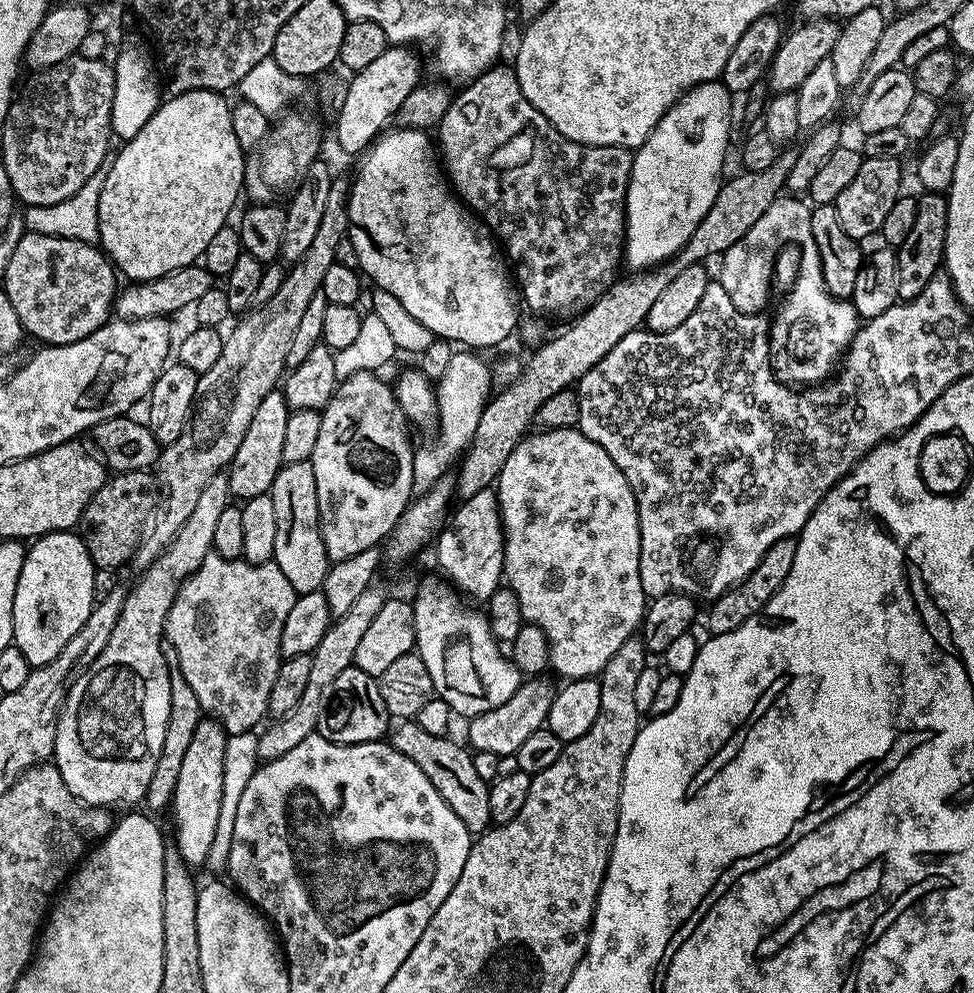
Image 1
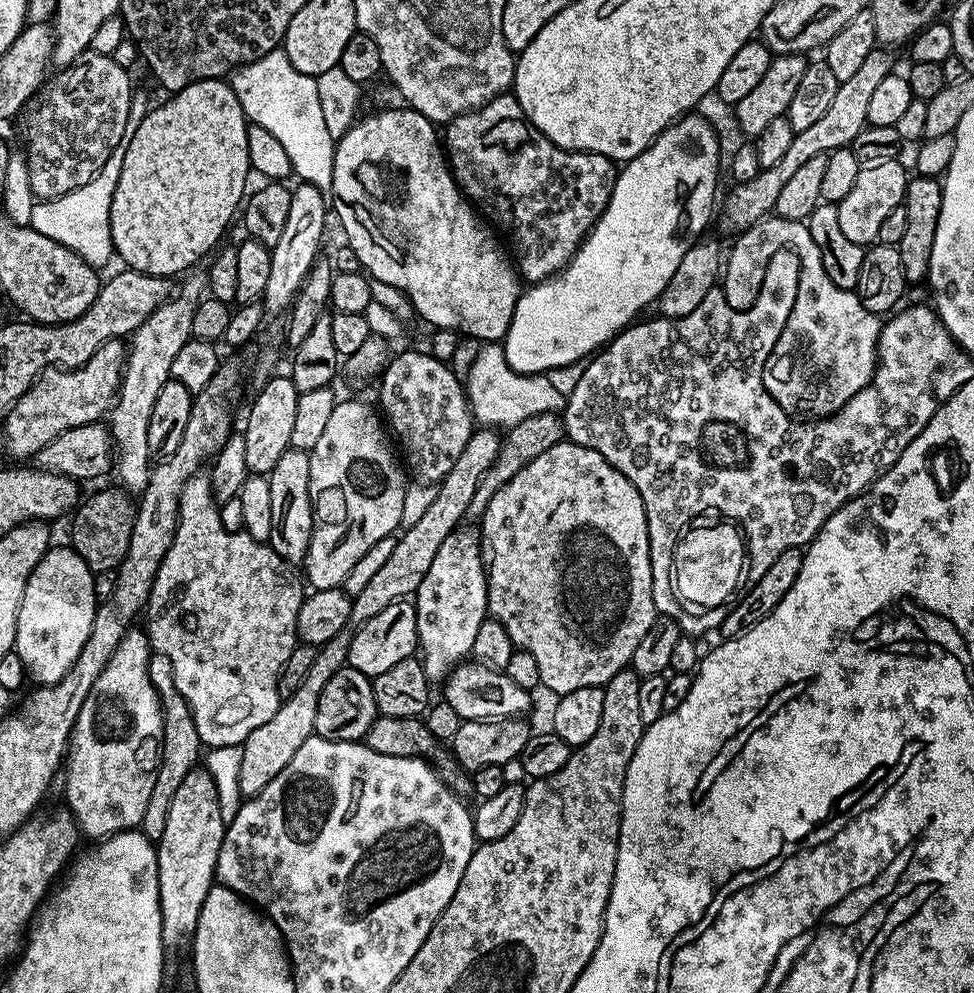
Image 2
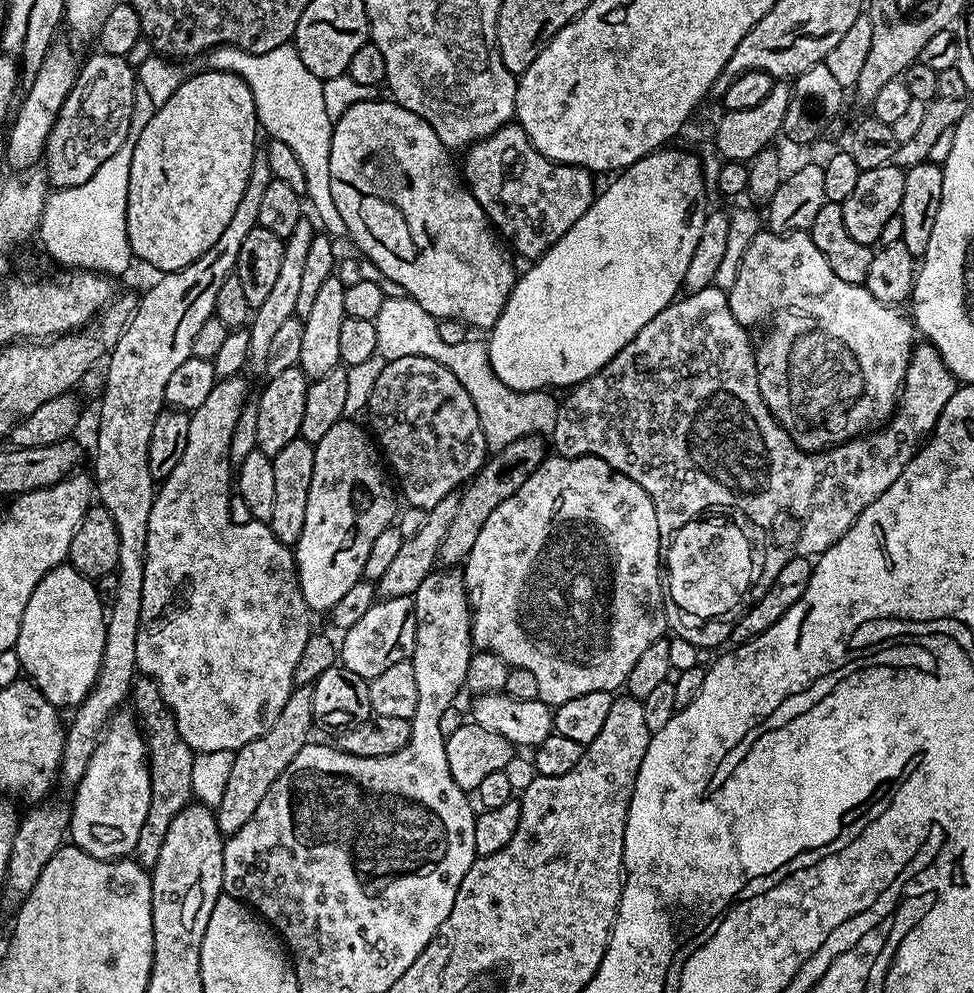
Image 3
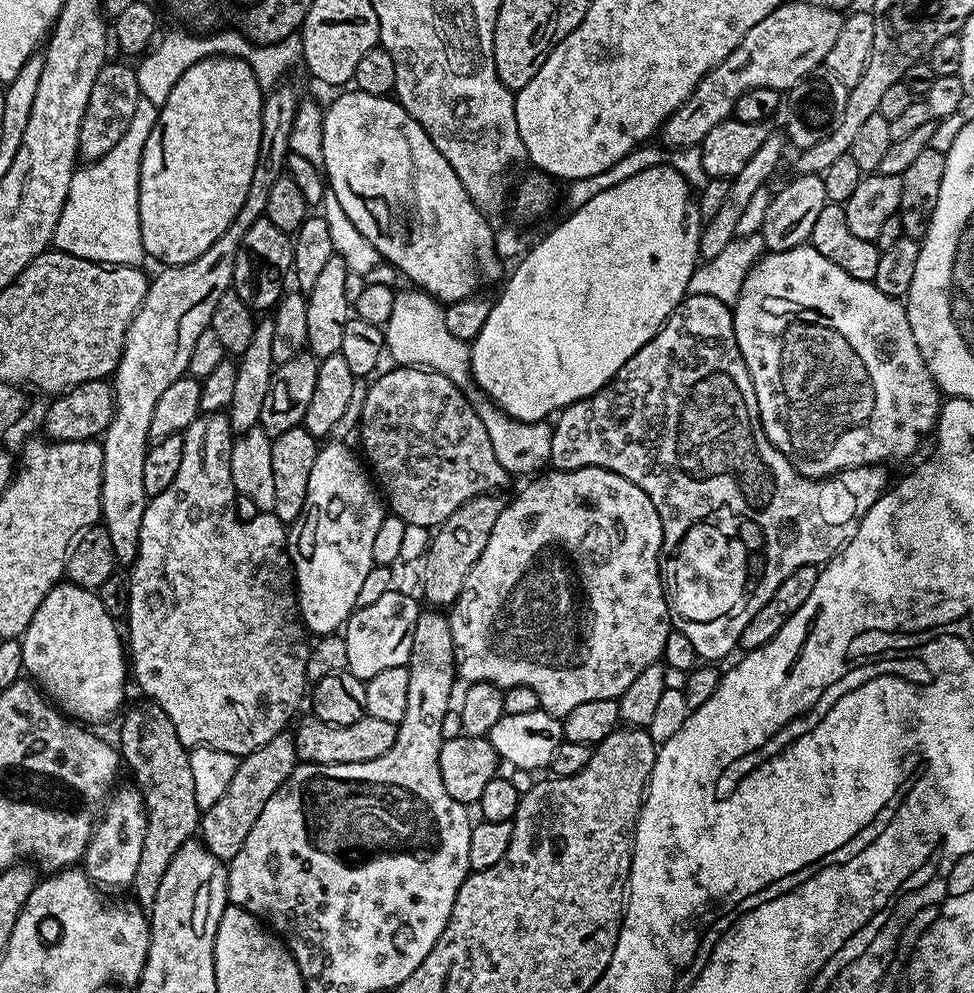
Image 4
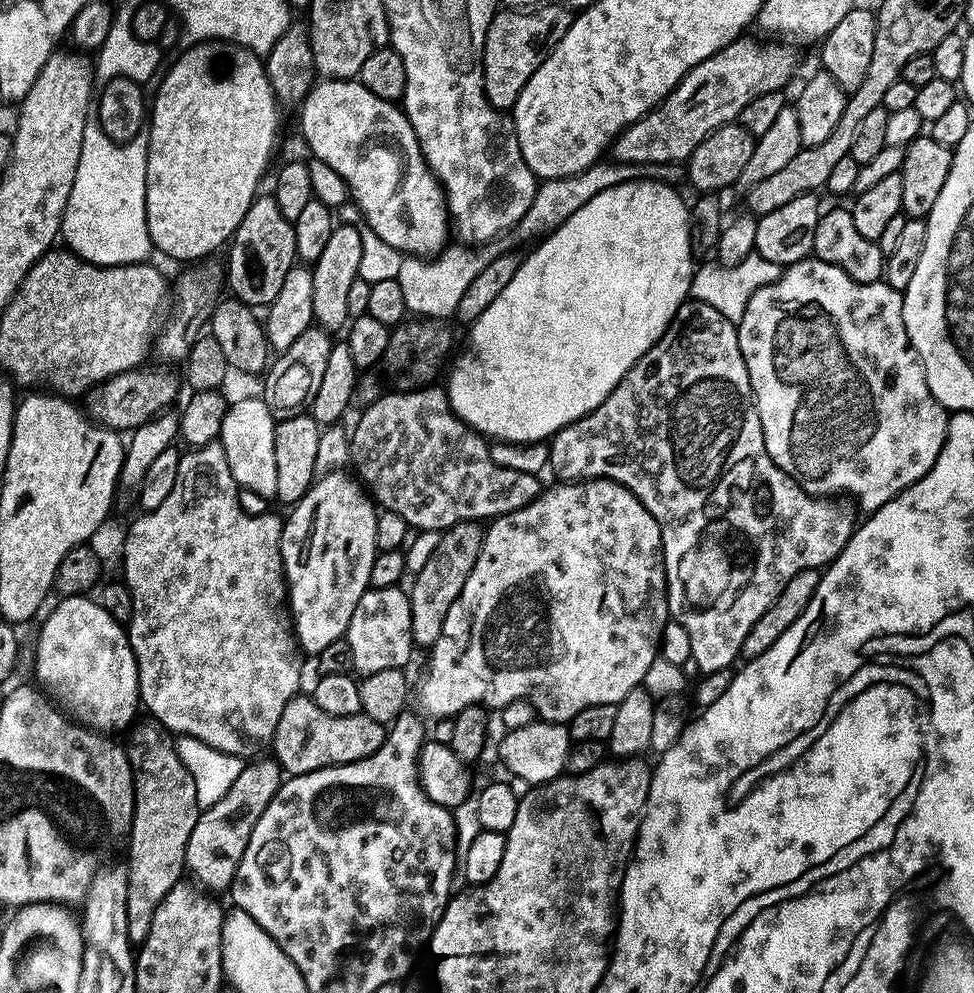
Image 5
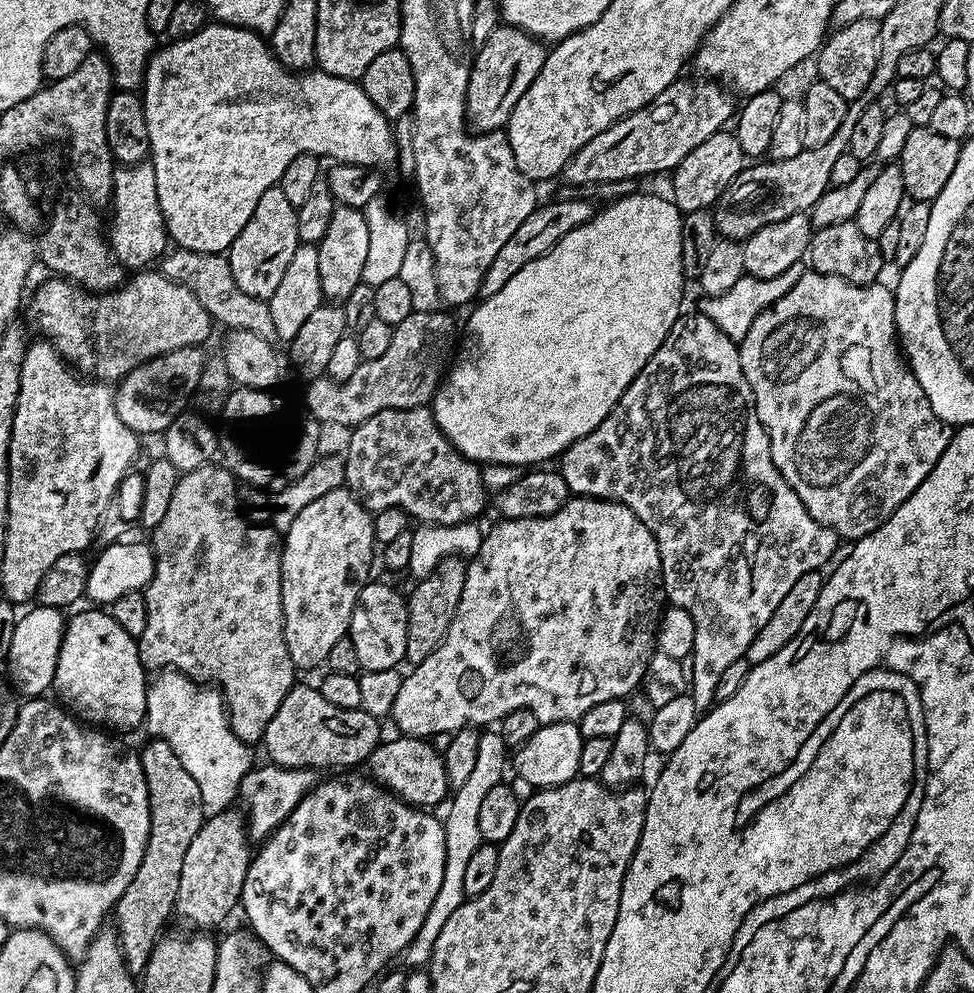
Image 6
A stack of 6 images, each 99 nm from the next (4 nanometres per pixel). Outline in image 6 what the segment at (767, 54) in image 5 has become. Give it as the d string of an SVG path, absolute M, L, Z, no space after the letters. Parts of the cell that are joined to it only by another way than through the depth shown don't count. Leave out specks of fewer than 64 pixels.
M711 78L695 79L675 80L670 87L662 90L662 94L658 94L658 98L654 98L654 102L650 102L642 110L631 112L626 118L622 118L611 124L606 130L602 130L602 134L590 138L590 142L586 142L586 146L582 146L582 150L578 150L572 155L570 162L566 162L562 180L568 184L595 186L618 179L639 181L643 178L642 176L648 176L651 172L668 174L675 170L682 162L682 158L686 158L686 154L690 154L690 150L694 150L694 146L702 146L702 142L706 142L706 138L721 131L727 125L724 123L728 119L729 123L734 116L733 93L731 91L723 90L724 92L720 92L721 85Z

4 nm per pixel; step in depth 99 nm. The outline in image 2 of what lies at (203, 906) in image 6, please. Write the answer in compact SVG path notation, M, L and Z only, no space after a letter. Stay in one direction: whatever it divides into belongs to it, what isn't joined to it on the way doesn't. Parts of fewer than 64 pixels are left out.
M345 630L330 638L330 642L319 645L314 666L308 668L302 686L298 686L298 690L294 690L294 694L281 703L274 718L270 718L266 726L258 726L254 734L245 738L242 745L242 766L238 774L241 797L256 796L262 791L270 778L282 774L282 766L286 766L286 762L290 762L290 758L298 754L298 746L302 746L306 738L313 736L316 731L314 718L318 714L318 698L322 698L326 682L330 682L330 678L334 678L334 674L338 674L338 670L347 665L351 641L352 632Z

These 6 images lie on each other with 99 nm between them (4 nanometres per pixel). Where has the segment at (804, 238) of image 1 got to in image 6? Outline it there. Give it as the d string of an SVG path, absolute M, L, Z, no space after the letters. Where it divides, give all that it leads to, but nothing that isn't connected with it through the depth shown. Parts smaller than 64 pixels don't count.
M805 271L798 282L778 302L774 302L766 310L754 318L750 330L744 340L739 341L740 365L742 374L746 374L746 382L750 382L750 390L754 394L756 413L760 419L759 427L768 432L770 450L774 458L774 466L786 478L786 482L798 494L798 498L806 506L808 513L822 526L836 532L837 537L848 539L848 542L861 540L866 534L878 530L882 522L922 486L922 482L934 470L938 458L942 458L942 450L950 442L953 429L938 414L934 414L934 406L930 406L930 398L926 398L926 390L918 382L918 378L908 367L907 359L902 355L896 330L896 298L891 287L883 288L883 283L852 284L837 276L827 276L821 272Z

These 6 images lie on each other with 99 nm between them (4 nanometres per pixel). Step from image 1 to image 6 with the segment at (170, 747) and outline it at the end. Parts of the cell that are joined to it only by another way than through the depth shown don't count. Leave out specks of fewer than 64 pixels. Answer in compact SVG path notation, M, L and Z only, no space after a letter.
M152 738L147 742L149 744L139 749L138 755L150 798L150 838L138 872L130 886L126 886L126 894L118 898L114 909L116 937L120 939L126 966L133 974L143 973L157 940L165 931L164 923L173 919L186 849L206 819L198 782L194 782L191 774L186 774L186 766L182 766L178 754L170 750L165 740Z

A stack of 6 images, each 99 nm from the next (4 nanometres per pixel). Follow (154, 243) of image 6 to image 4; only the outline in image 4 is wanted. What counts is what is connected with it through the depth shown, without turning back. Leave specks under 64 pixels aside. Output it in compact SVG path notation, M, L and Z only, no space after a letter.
M141 95L134 110L134 118L130 122L130 130L122 134L118 146L114 146L114 150L110 150L102 158L85 163L73 172L66 202L52 235L52 244L59 251L74 254L74 258L86 258L96 264L109 266L136 266L141 263L140 259L145 259L138 218L140 167L146 138L150 138L150 130L159 113L160 108L150 102L150 98Z

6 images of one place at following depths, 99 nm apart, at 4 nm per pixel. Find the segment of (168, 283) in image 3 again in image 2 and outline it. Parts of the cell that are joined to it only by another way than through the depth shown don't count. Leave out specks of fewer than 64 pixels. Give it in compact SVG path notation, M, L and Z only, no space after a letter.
M195 272L185 275L184 285L181 288L179 285L175 295L136 328L126 348L124 374L120 377L120 390L116 393L116 403L112 405L110 413L110 431L114 445L115 483L128 494L142 494L146 490L150 471L146 430L150 426L150 414L158 399L158 390L162 390L171 377L171 366L178 350L193 339L191 323L206 288L205 273Z

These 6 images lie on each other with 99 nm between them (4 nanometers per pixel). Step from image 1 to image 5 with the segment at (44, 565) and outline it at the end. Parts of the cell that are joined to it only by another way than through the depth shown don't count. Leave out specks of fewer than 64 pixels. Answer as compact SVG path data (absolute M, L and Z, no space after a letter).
M87 595L65 596L57 601L36 636L36 676L44 683L43 691L61 709L67 710L71 719L86 728L101 734L116 734L112 732L127 729L137 719L136 708L141 707L141 702L138 666L125 625L110 618L110 614Z

